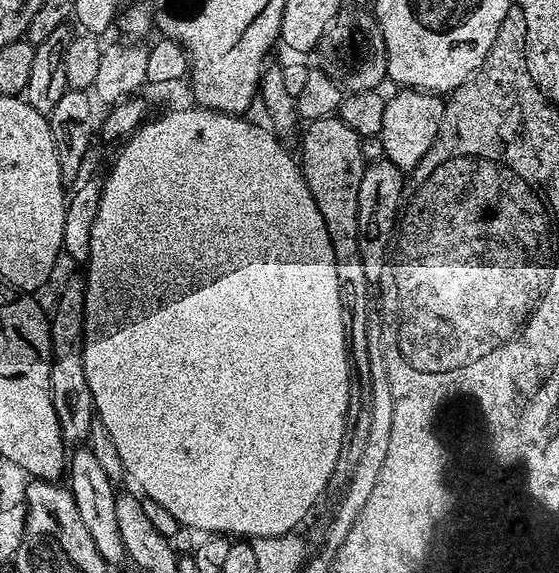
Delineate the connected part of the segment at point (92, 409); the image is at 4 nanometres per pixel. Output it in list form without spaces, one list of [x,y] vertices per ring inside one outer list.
[[[76,278],[68,282],[68,287],[60,294],[60,303],[56,311],[51,311],[52,328],[52,399],[54,412],[58,416],[60,435],[65,443],[84,444],[91,436],[92,422],[98,418],[96,405],[90,392],[90,384],[86,380],[84,367],[84,287],[85,283]]]

